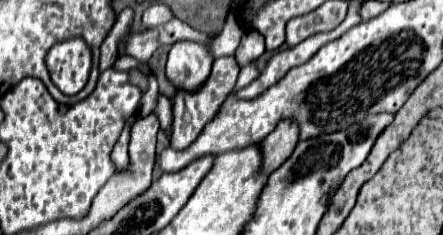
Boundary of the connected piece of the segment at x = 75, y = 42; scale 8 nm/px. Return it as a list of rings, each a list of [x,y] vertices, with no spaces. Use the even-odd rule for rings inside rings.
[[[70,37],[54,45],[46,55],[46,69],[52,83],[66,95],[84,89],[92,67],[92,51],[82,37]]]

